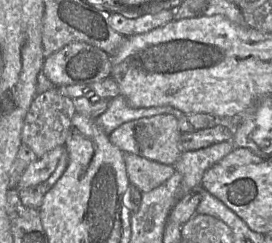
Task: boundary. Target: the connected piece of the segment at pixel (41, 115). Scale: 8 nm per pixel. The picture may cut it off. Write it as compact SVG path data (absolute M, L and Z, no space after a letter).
M57 87L37 94L24 120L21 133L22 143L28 145L37 157L43 156L57 146L64 146L75 113L73 100L62 95Z

